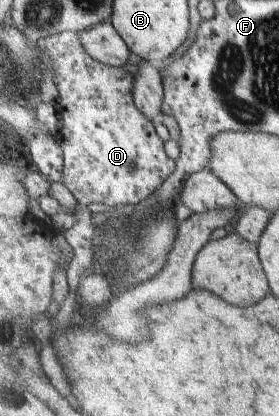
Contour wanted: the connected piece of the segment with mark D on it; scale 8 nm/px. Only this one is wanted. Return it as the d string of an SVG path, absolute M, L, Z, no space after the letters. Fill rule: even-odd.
M65 31L45 37L38 46L52 59L54 82L59 93L55 105L62 122L58 137L59 146L64 154L63 184L82 205L101 214L109 214L116 206L138 204L146 200L157 188L168 184L175 174L177 162L167 154L165 142L158 136L154 123L137 108L135 102L135 76L122 68L103 64L86 51L81 34Z

